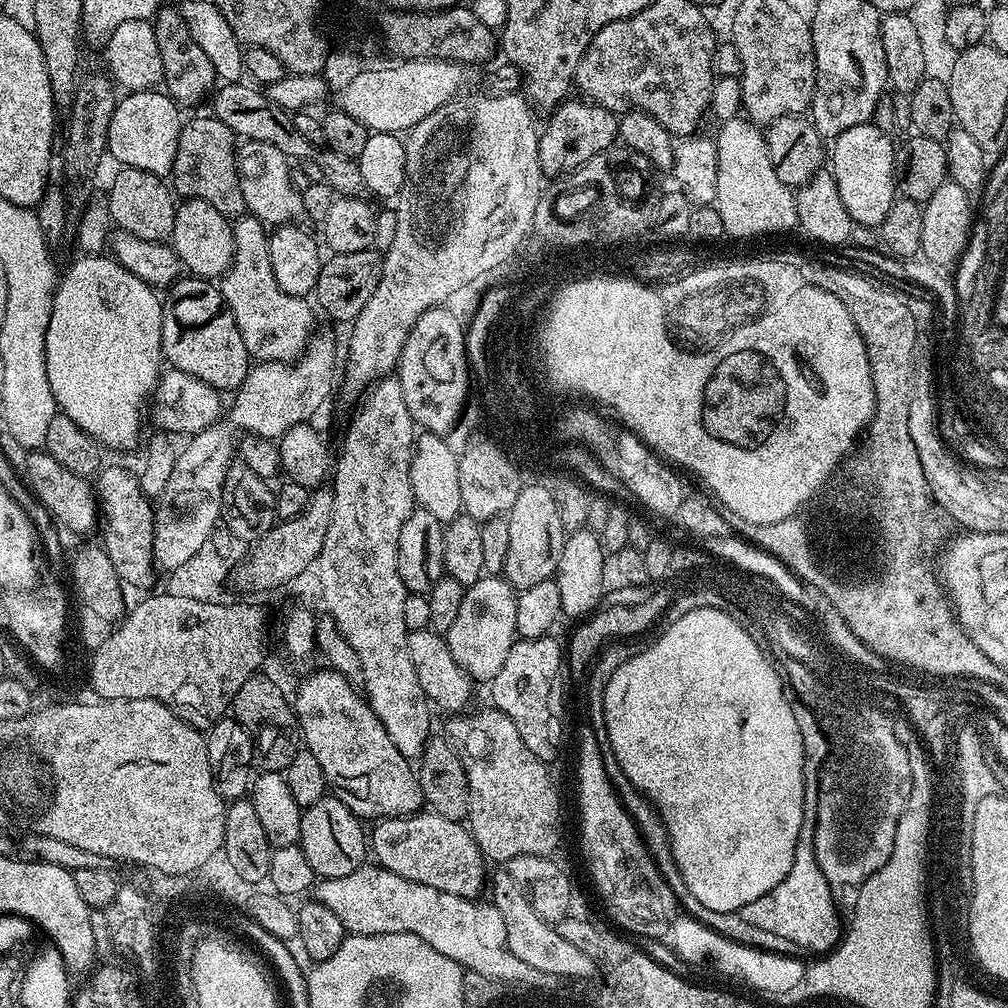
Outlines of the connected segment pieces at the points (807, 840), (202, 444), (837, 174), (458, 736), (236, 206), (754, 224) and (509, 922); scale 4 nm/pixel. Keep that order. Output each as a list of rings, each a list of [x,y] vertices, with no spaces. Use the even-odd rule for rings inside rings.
[[[808,808],[802,818],[802,830],[798,834],[798,846],[794,850],[794,866],[790,866],[790,874],[774,886],[770,894],[762,894],[750,906],[741,908],[738,916],[744,919],[747,926],[758,926],[759,929],[768,929],[779,937],[788,936],[788,940],[806,945],[808,954],[819,954],[829,948],[832,940],[837,936],[836,916],[832,916],[832,904],[836,901],[835,895],[826,885],[824,877],[820,876],[819,867],[812,860],[812,824],[815,809]]]
[[[213,424],[206,430],[196,433],[195,436],[187,437],[185,448],[181,447],[176,453],[174,470],[170,470],[170,478],[166,486],[161,490],[158,499],[155,501],[155,512],[153,514],[153,562],[157,569],[165,568],[165,573],[172,573],[178,566],[184,565],[198,550],[204,548],[208,538],[216,528],[216,523],[221,523],[222,509],[224,506],[224,456],[228,456],[228,448],[220,448],[216,440],[220,440],[224,432]]]
[[[871,122],[850,126],[830,144],[830,171],[838,186],[838,198],[846,206],[853,225],[864,225],[875,229],[886,218],[892,201],[897,199],[896,150],[893,137],[882,134]]]
[[[485,706],[477,712],[467,714],[452,714],[448,719],[446,739],[455,748],[462,766],[468,775],[470,786],[470,810],[467,823],[474,842],[480,847],[481,854],[489,861],[501,860],[507,862],[518,855],[538,855],[551,857],[555,849],[561,847],[562,842],[556,838],[556,818],[562,814],[560,807],[560,792],[548,773],[549,765],[543,760],[534,758],[526,742],[522,742],[522,734],[518,734],[518,726],[506,718],[497,708]],[[532,840],[544,840],[544,844],[536,844],[532,848]]]
[[[211,114],[196,116],[192,121],[181,123],[178,134],[178,154],[174,154],[174,166],[170,184],[177,197],[184,200],[210,202],[218,214],[229,218],[245,215],[242,186],[236,169],[238,138],[226,126],[226,122]]]
[[[739,119],[726,121],[714,132],[718,162],[714,206],[718,210],[718,218],[722,218],[734,233],[766,232],[773,229],[779,234],[785,234],[797,227],[793,189],[783,184],[778,174],[774,174],[765,133],[751,120]]]
[[[500,870],[496,877],[491,877],[490,892],[491,888],[490,900],[502,914],[502,922],[506,922],[506,942],[514,958],[522,958],[526,966],[542,970],[542,974],[550,974],[564,982],[588,982],[595,977],[592,975],[596,972],[597,957],[583,953],[573,943],[560,938],[555,927],[535,912],[525,892],[507,870]]]

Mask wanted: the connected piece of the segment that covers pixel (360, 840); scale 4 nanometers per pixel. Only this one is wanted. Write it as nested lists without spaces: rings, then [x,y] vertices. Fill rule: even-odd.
[[[331,794],[314,802],[314,806],[303,809],[298,843],[302,854],[306,854],[306,862],[310,862],[310,870],[314,870],[320,878],[342,878],[342,874],[354,874],[354,870],[364,865],[370,852],[366,828],[364,832],[363,827],[360,817]]]

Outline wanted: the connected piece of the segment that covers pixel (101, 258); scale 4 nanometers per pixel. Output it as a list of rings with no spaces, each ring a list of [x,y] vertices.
[[[84,254],[68,269],[63,269],[55,292],[52,293],[52,309],[48,315],[46,338],[44,339],[44,365],[50,390],[56,399],[56,407],[63,415],[70,417],[86,434],[90,434],[97,444],[108,448],[132,448],[140,436],[140,411],[145,411],[150,397],[156,387],[157,379],[162,371],[162,353],[160,351],[160,335],[162,334],[162,300],[157,289],[142,282],[142,278],[134,278],[130,270],[126,270],[111,255]]]

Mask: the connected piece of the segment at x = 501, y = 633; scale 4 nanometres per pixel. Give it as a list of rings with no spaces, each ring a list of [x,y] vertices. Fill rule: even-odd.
[[[485,575],[465,589],[458,615],[444,637],[454,660],[475,681],[490,682],[506,662],[510,646],[517,637],[516,609],[515,589],[503,577]]]

